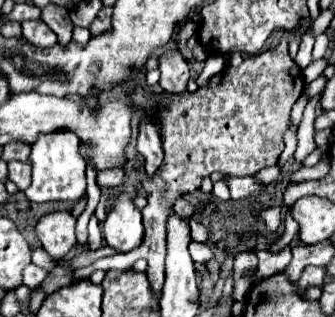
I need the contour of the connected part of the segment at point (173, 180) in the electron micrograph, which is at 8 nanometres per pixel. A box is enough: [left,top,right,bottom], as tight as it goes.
[74,38,304,290]

